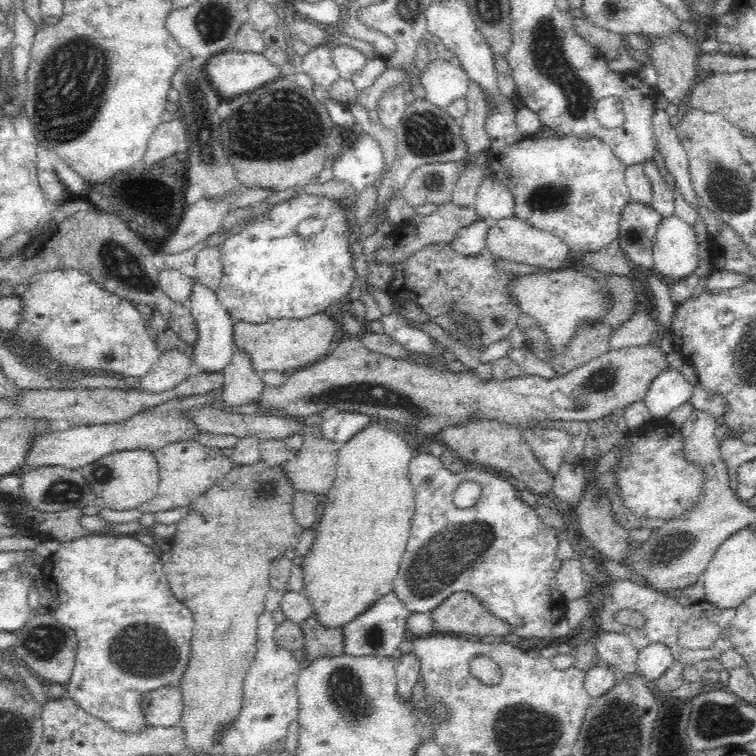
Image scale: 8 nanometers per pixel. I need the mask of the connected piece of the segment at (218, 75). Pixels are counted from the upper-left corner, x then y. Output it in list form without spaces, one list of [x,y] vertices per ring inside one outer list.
[[[222,51],[204,63],[207,79],[223,100],[252,92],[282,76],[281,67],[257,52]]]

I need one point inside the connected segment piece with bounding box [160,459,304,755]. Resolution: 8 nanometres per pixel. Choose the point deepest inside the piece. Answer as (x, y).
(218, 565)

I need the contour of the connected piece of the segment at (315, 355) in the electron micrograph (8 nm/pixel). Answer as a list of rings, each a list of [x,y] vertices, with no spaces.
[[[320,312],[308,318],[276,318],[262,325],[236,322],[233,327],[233,342],[237,350],[249,353],[256,372],[263,374],[274,370],[288,374],[328,356],[336,330],[338,324],[331,316]]]

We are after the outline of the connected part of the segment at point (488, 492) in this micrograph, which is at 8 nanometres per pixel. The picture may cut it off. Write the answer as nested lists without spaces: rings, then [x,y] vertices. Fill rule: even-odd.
[[[427,452],[416,454],[408,470],[411,485],[414,486],[416,512],[412,518],[408,548],[402,556],[393,584],[394,593],[408,611],[430,613],[450,594],[464,591],[473,594],[496,618],[508,622],[512,634],[524,641],[528,638],[552,638],[552,628],[564,617],[566,603],[557,589],[552,570],[556,548],[564,536],[561,531],[540,520],[536,508],[522,501],[518,490],[508,480],[480,464],[467,463],[459,473],[452,473],[448,465]],[[462,482],[476,482],[482,486],[478,502],[468,510],[460,510],[453,503],[454,491]]]

